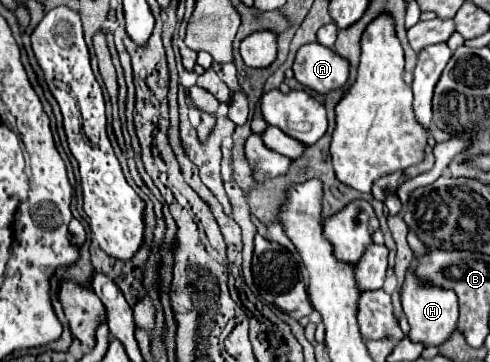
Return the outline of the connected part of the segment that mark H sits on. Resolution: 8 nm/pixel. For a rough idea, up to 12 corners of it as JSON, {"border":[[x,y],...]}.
{"border":[[406,271],[408,337],[440,345],[456,329],[456,293]]}

